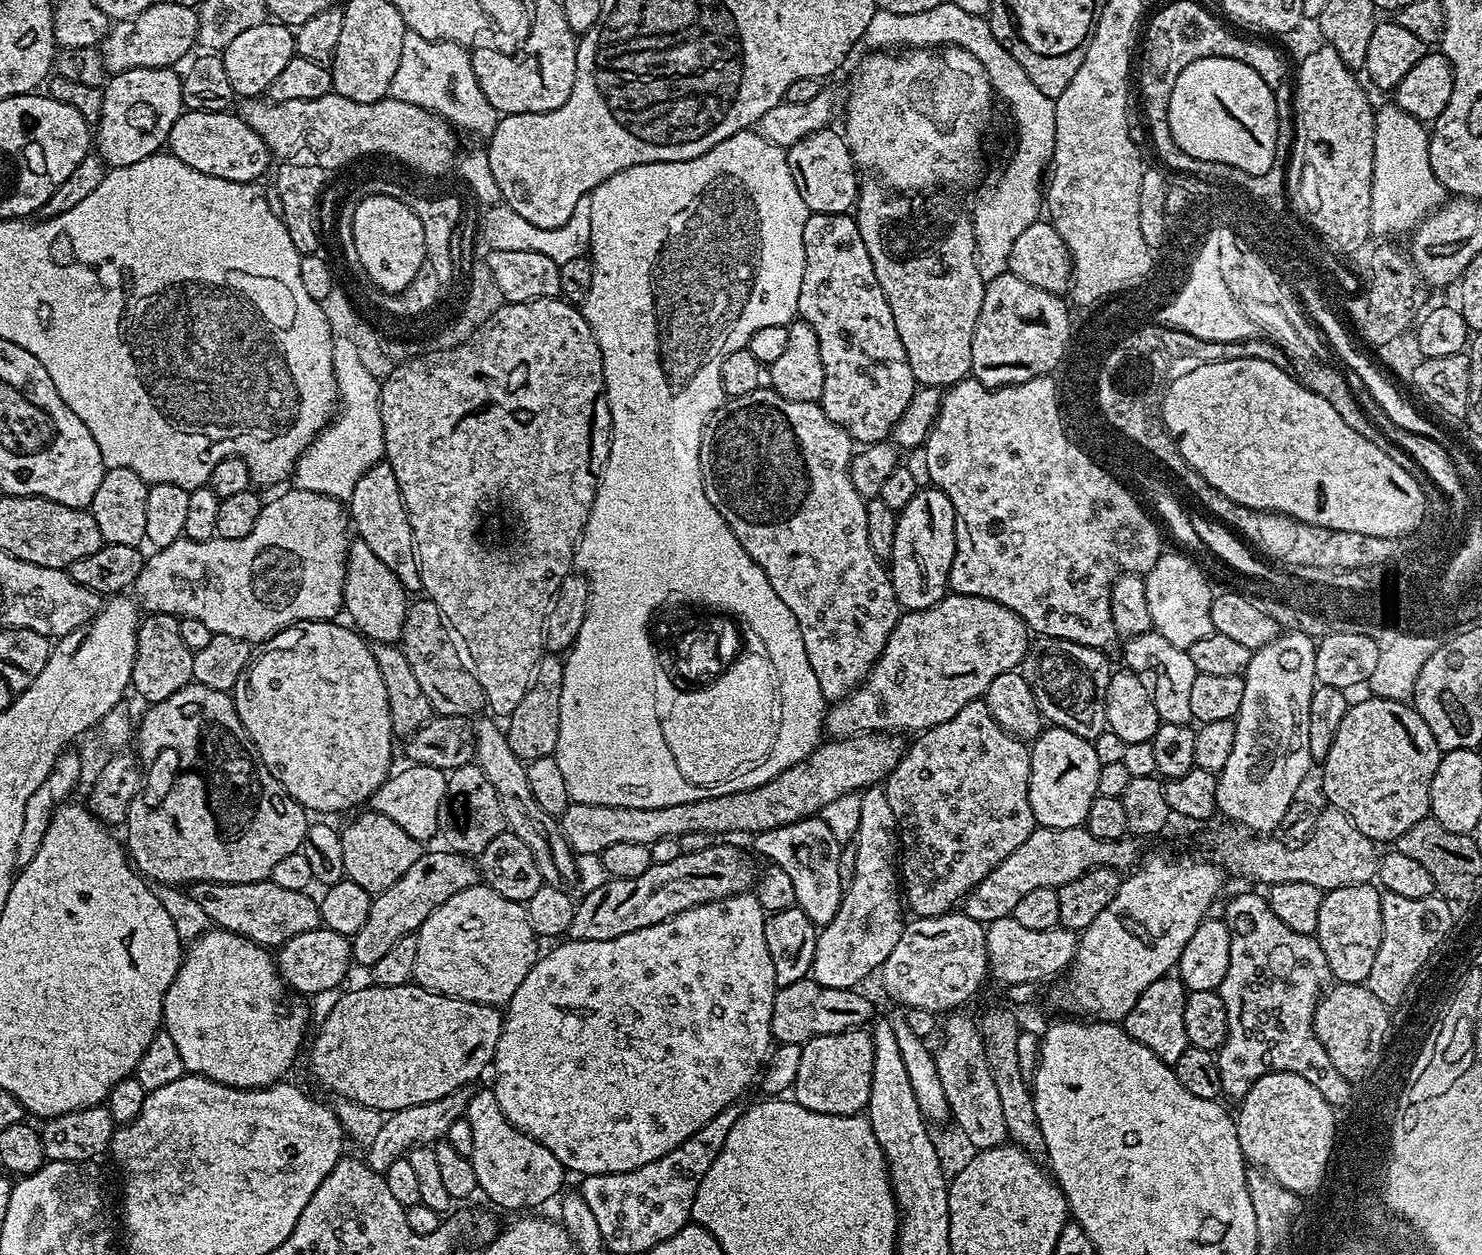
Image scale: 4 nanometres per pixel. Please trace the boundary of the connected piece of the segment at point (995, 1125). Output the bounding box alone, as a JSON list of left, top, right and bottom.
[935,1012,1008,1151]

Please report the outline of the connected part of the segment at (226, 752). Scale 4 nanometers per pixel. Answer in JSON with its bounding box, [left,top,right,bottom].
[126,682,310,886]

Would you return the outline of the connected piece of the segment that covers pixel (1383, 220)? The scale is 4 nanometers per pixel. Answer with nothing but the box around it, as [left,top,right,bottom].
[1372,102,1446,238]

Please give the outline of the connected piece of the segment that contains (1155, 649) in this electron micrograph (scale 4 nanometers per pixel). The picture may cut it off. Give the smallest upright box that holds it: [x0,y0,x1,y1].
[1123,630,1196,724]

